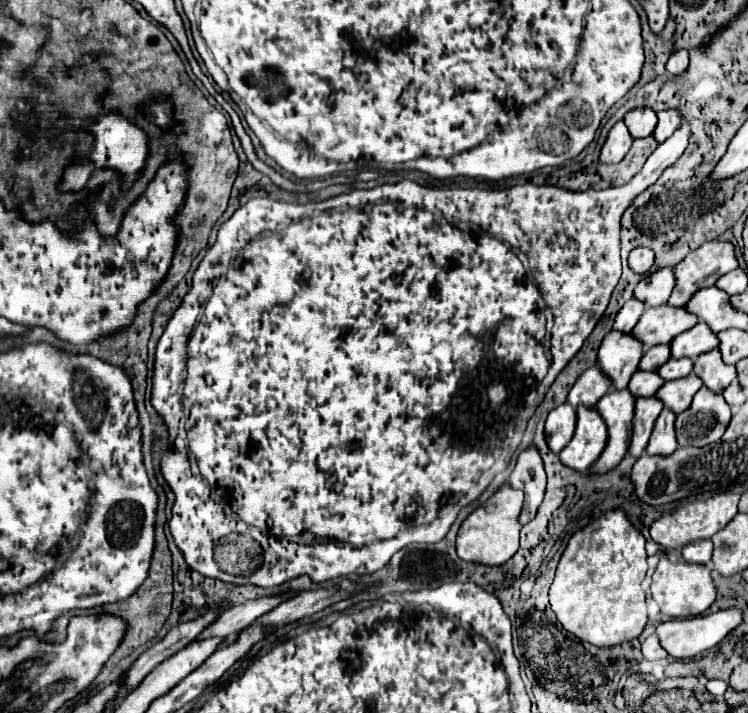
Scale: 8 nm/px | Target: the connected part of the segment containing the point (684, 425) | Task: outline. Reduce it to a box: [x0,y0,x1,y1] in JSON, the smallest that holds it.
[676,387,730,447]

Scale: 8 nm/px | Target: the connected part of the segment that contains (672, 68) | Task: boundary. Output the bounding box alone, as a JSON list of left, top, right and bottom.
[666,49,688,75]

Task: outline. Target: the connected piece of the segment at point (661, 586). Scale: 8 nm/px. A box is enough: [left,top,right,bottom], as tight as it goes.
[652,557,716,617]

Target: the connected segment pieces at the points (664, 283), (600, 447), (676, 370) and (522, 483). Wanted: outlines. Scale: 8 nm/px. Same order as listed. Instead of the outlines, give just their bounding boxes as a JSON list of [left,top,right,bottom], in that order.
[[634,269,676,307],[558,407,608,473],[656,359,692,381],[510,447,546,525]]

